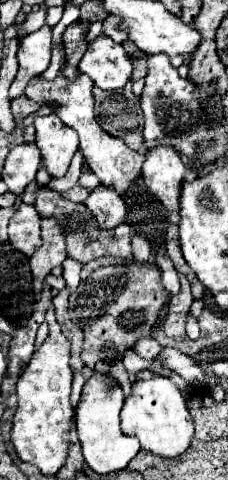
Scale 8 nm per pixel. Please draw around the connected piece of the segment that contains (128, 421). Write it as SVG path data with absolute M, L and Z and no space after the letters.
M148 369L136 375L132 391L124 401L120 423L124 435L138 437L142 449L160 457L180 457L188 449L194 435L192 417L186 409L186 399L182 391L168 377L150 373Z

